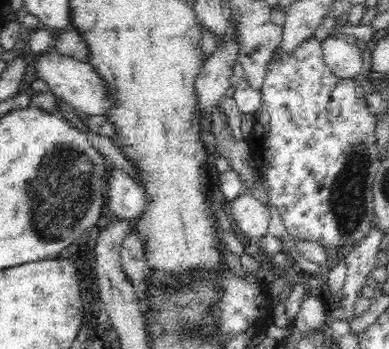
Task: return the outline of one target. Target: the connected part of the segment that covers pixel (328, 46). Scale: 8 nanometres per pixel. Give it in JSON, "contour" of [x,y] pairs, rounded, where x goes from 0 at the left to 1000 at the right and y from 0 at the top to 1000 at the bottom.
{"contour":[[[851,97],[825,126],[833,175],[864,221],[910,229],[910,221],[925,215],[936,169],[915,123],[889,106]]]}

